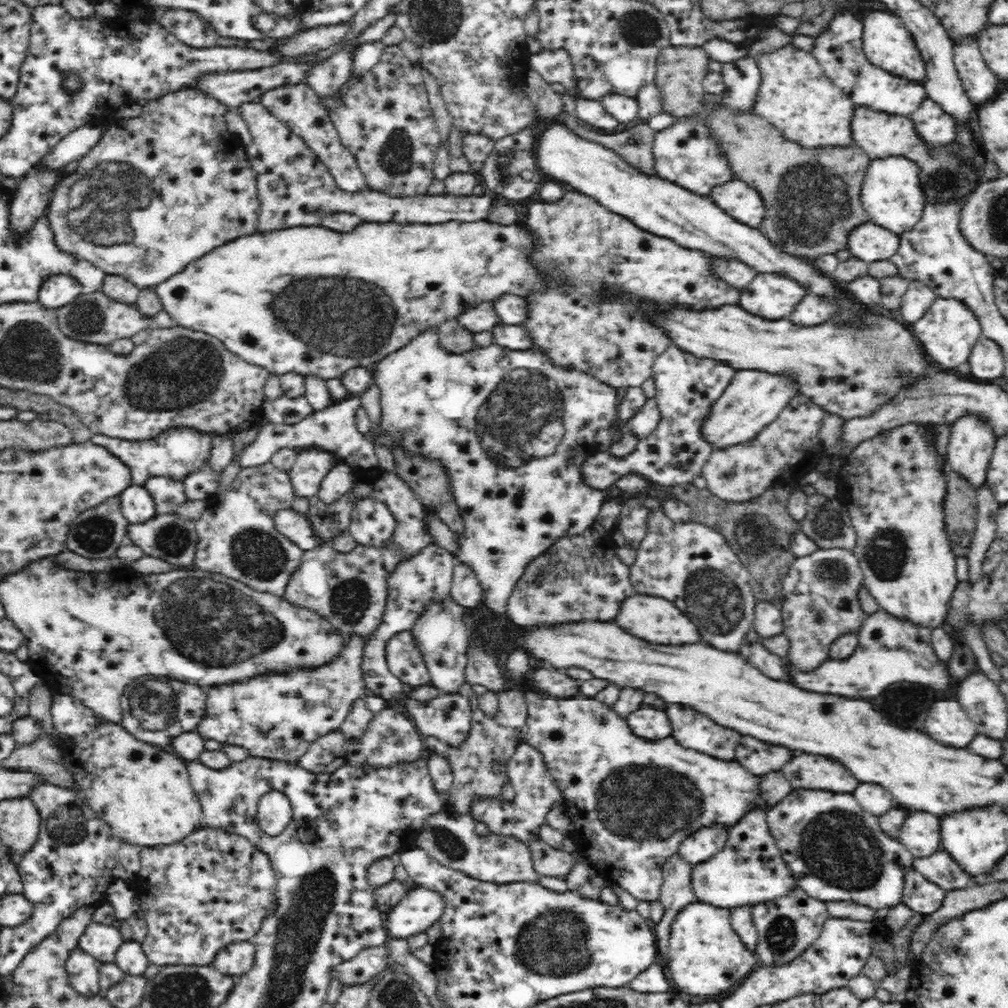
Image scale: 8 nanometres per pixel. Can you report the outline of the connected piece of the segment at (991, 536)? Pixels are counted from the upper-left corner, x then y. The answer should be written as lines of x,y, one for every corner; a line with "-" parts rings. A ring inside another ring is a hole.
985,484
977,490
977,518
975,520
975,530
971,534
971,544
967,554
968,560
968,583
974,586
983,580
982,561
985,559
990,544
998,537
996,535
996,516
998,503
994,495

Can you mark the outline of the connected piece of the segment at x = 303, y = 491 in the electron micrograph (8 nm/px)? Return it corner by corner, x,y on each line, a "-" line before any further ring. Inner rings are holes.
312,447
305,451
298,451
295,463
288,472
294,483
296,496
308,498
316,495
326,474
340,462
337,457
324,449

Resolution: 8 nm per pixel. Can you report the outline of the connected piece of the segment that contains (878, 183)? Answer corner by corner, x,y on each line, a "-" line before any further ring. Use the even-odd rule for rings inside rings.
885,156
871,160
861,188
862,206
870,212
872,222
900,234
910,230
921,218
927,205
921,181
921,166
905,156

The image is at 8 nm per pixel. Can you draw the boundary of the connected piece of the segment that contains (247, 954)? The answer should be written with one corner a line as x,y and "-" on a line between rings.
251,940
229,944
218,952
212,965
218,969
218,972
237,978
252,968
255,949

